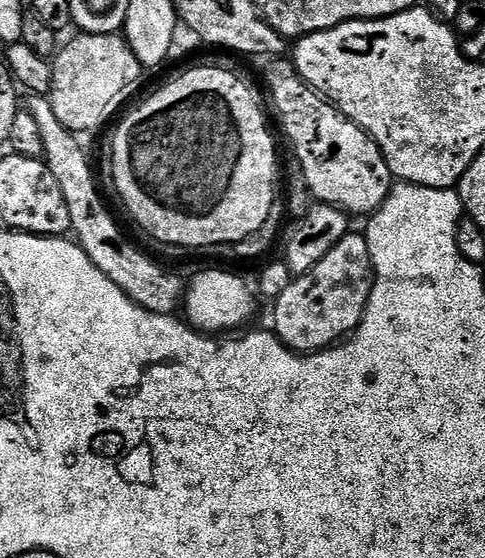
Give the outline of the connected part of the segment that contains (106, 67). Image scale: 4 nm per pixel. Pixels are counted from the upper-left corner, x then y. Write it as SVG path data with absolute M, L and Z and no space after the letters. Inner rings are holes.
M120 32L77 35L74 41L66 45L64 42L58 48L51 64L53 74L47 94L51 111L55 111L63 127L78 135L93 133L103 128L109 120L112 122L136 95L143 73L135 51L131 51Z

